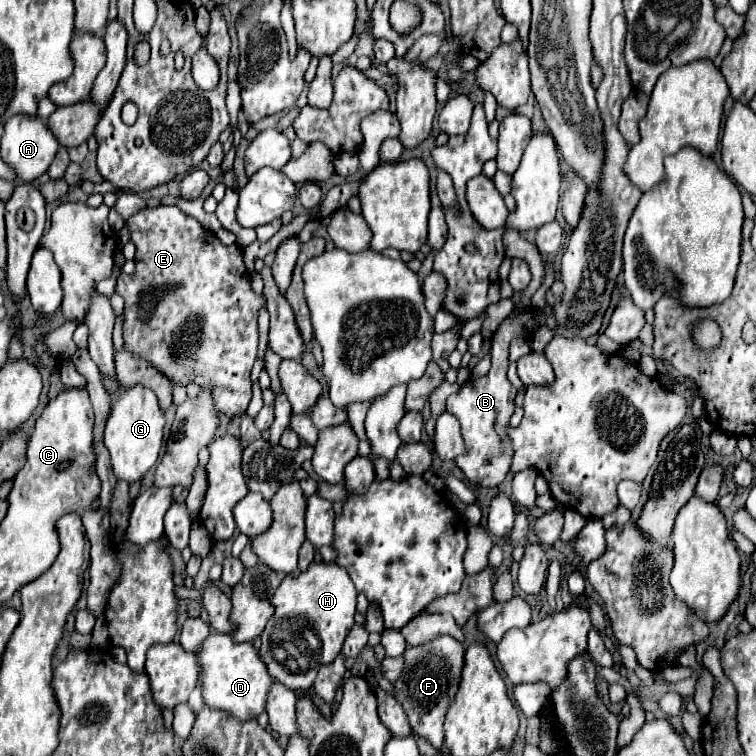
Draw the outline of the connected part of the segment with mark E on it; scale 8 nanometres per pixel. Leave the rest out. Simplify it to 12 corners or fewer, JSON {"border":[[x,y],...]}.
{"border":[[179,206],[127,222],[127,350],[171,382],[251,400],[243,250]]}

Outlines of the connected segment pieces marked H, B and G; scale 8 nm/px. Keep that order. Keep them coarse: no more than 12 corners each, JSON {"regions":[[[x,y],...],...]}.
{"regions":[[[313,562],[281,580],[277,620],[303,616],[321,662],[339,656],[357,590],[345,568]],[[513,312],[493,334],[491,370],[447,398],[467,454],[469,482],[497,488],[509,474],[507,434],[517,390],[509,344],[535,328]],[[153,390],[119,394],[105,426],[117,478],[159,458],[165,416]]]}

